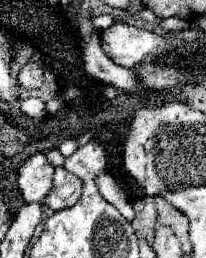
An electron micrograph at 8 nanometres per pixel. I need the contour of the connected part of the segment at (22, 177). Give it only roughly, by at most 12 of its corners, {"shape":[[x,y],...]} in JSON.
{"shape":[[44,154],[18,170],[26,202],[42,204],[54,186],[54,166]]}

